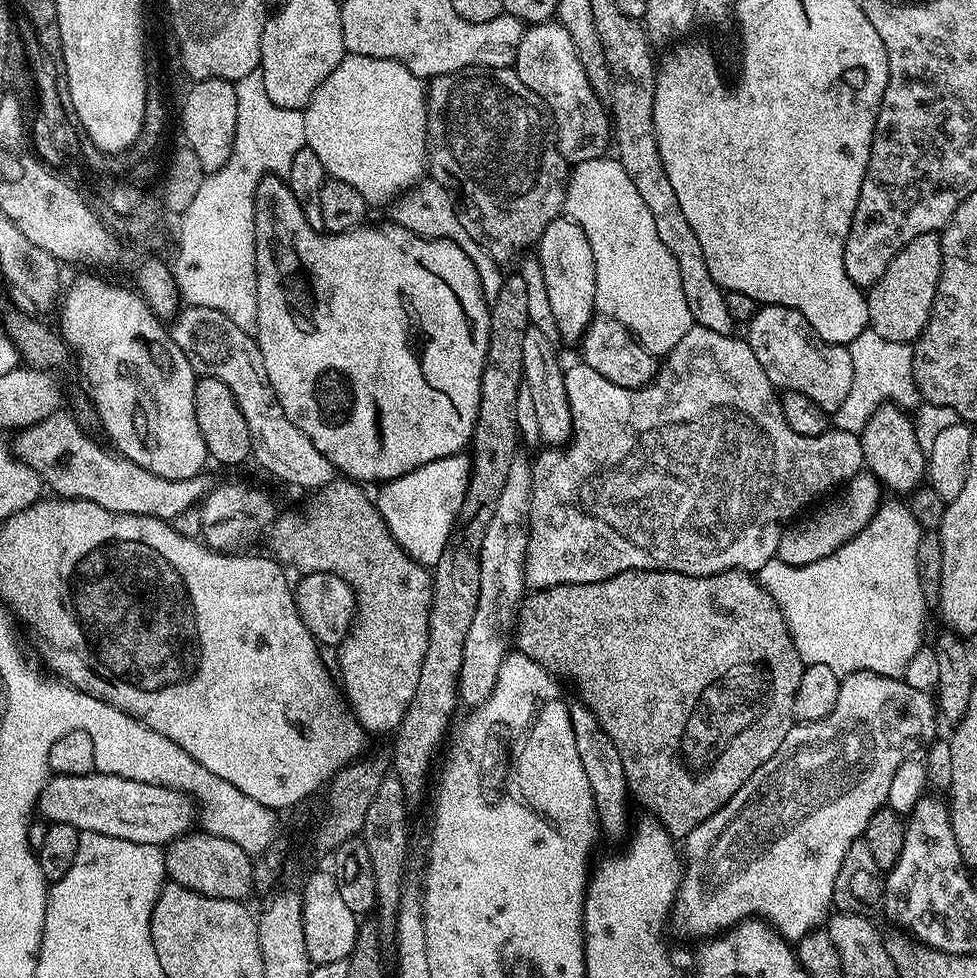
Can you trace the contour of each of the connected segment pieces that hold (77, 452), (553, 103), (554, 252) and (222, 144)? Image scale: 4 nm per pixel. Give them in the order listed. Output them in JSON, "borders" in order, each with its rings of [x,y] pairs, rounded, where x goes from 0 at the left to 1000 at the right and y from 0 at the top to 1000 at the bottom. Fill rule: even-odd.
{"borders":[[[[62,419],[39,431],[35,436],[17,441],[16,454],[14,450],[14,465],[27,476],[31,476],[41,486],[42,492],[54,499],[58,508],[67,511],[91,511],[114,524],[137,526],[138,528],[157,528],[163,532],[175,534],[178,529],[191,519],[202,518],[215,502],[212,486],[206,485],[189,491],[171,491],[165,487],[154,485],[145,476],[128,470],[118,461],[105,458],[100,451],[91,444],[86,435],[77,424],[69,425],[69,420]]],[[[572,22],[537,28],[534,43],[530,43],[528,48],[526,73],[530,80],[534,80],[534,85],[554,98],[557,107],[565,113],[569,148],[582,169],[604,166],[623,154],[628,143],[623,111],[619,103],[608,96],[604,80],[600,80],[600,72],[596,72],[596,63],[592,63],[588,43],[583,43],[583,35],[579,35]]],[[[574,223],[563,227],[551,246],[551,265],[559,288],[559,302],[567,317],[567,329],[571,329],[574,349],[593,349],[610,319],[610,293],[608,292],[608,260],[604,247],[585,225]]],[[[203,82],[188,98],[188,107],[184,110],[184,127],[188,130],[191,150],[203,157],[207,174],[212,178],[227,174],[240,153],[240,137],[244,125],[244,100],[242,88],[235,82]]]]}

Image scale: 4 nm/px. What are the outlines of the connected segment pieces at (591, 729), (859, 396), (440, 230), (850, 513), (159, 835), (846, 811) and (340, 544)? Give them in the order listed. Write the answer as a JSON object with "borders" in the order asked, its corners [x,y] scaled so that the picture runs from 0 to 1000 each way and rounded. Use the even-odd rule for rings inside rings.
{"borders":[[[[593,718],[584,719],[582,721],[582,732],[584,734],[584,741],[588,745],[588,757],[591,760],[592,775],[595,776],[596,785],[600,790],[602,801],[604,801],[607,825],[610,827],[611,842],[617,852],[619,850],[628,855],[636,855],[636,857],[640,856],[645,847],[645,838],[643,843],[642,820],[642,817],[644,818],[645,816],[645,811],[640,796],[640,788],[637,784],[637,775],[634,774],[628,759],[625,758],[624,753],[616,745],[615,740],[602,723]]],[[[889,337],[874,346],[870,359],[874,370],[874,391],[870,391],[870,403],[866,403],[866,411],[862,411],[862,415],[858,415],[854,423],[855,437],[861,438],[863,442],[879,444],[893,426],[893,420],[906,411],[920,413],[926,419],[939,416],[940,402],[933,381],[933,358],[930,353],[907,350],[907,346]]],[[[441,182],[431,183],[429,188],[412,197],[404,206],[404,209],[405,212],[402,213],[400,221],[404,228],[409,229],[424,239],[434,241],[437,245],[460,245],[468,249],[481,264],[481,268],[485,268],[485,272],[489,276],[489,284],[491,285],[496,307],[503,309],[506,305],[510,305],[510,297],[514,297],[514,288],[517,284],[517,279],[515,277],[512,278],[513,271],[493,251],[485,247],[485,243],[481,243],[481,239],[477,239],[477,235],[473,233],[471,227],[464,224],[463,212],[460,212],[459,200],[455,199],[453,191],[448,190],[446,184]]],[[[881,483],[868,492],[863,503],[864,515],[847,515],[840,524],[833,525],[831,532],[820,531],[814,538],[803,539],[798,546],[797,572],[816,581],[825,579],[830,573],[845,571],[849,564],[861,560],[871,548],[878,547],[893,533],[903,511],[903,497],[898,489],[893,484]]],[[[97,787],[86,793],[54,792],[40,807],[39,830],[46,834],[46,839],[55,843],[71,843],[81,851],[99,851],[113,857],[125,857],[129,861],[171,865],[184,855],[191,855],[198,850],[199,839],[203,834],[203,826],[195,814],[180,810],[177,806],[162,804],[154,800],[141,800],[133,796],[125,796],[117,791],[107,791]]],[[[869,687],[861,694],[860,704],[858,706],[857,717],[854,718],[853,725],[847,730],[835,737],[815,738],[812,739],[811,745],[805,751],[805,755],[800,755],[800,763],[796,763],[796,768],[792,771],[792,775],[788,775],[788,779],[781,781],[767,798],[759,804],[759,808],[755,808],[755,812],[751,812],[751,816],[747,816],[747,820],[743,820],[743,824],[739,824],[739,828],[735,828],[723,840],[719,840],[711,849],[702,857],[704,863],[704,875],[702,871],[702,882],[698,888],[698,899],[696,902],[696,911],[692,913],[692,923],[690,925],[690,949],[697,953],[700,957],[716,957],[712,959],[728,959],[738,953],[744,953],[751,945],[757,944],[759,941],[767,939],[781,939],[785,944],[789,945],[803,961],[808,963],[817,963],[826,953],[838,950],[840,946],[846,942],[850,936],[850,929],[853,927],[852,915],[854,914],[854,898],[858,898],[858,889],[862,885],[862,877],[866,877],[866,869],[870,869],[870,865],[875,859],[883,856],[886,845],[890,840],[890,836],[896,830],[909,821],[909,813],[911,812],[911,800],[915,800],[915,791],[919,787],[919,783],[925,778],[928,763],[932,757],[953,758],[959,752],[958,736],[960,737],[960,721],[953,711],[944,706],[936,706],[936,701],[931,701],[924,693],[914,693],[912,691],[901,691],[898,687]]],[[[341,489],[333,499],[322,500],[315,511],[315,516],[311,519],[311,528],[303,529],[301,525],[295,524],[292,528],[284,527],[277,533],[276,539],[272,544],[277,567],[281,570],[288,578],[296,579],[300,577],[307,587],[316,585],[337,585],[352,592],[360,600],[361,607],[364,609],[363,633],[359,638],[355,650],[346,662],[348,668],[348,691],[352,694],[351,707],[354,709],[355,719],[358,721],[358,727],[363,732],[365,738],[373,743],[374,749],[397,748],[404,749],[409,743],[411,734],[424,714],[424,706],[428,706],[428,689],[432,685],[432,673],[436,673],[436,661],[438,660],[438,621],[442,619],[442,587],[435,578],[429,577],[424,571],[420,571],[405,556],[404,550],[399,546],[393,531],[389,529],[389,522],[386,521],[384,514],[372,503],[367,494],[361,493],[356,489]]]]}

